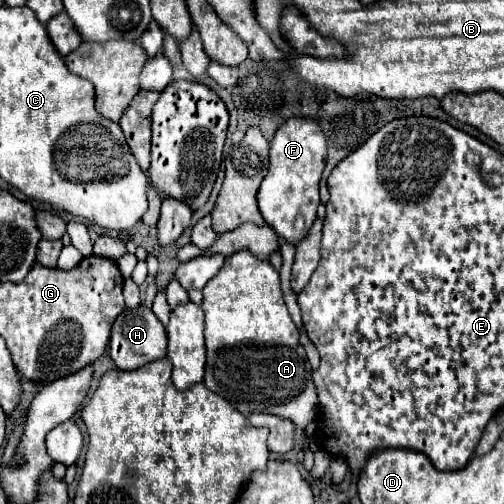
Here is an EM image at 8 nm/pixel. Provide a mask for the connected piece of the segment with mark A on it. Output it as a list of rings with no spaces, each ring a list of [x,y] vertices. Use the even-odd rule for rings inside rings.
[[[238,251],[224,261],[222,271],[202,289],[206,313],[206,375],[204,385],[228,399],[242,415],[270,413],[296,423],[296,415],[318,415],[318,397],[312,383],[312,367],[300,345],[300,333],[286,309],[280,275],[268,259],[256,259],[252,251]]]

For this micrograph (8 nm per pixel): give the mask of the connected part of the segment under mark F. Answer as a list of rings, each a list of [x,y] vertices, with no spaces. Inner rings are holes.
[[[292,117],[278,127],[270,141],[270,167],[258,189],[258,207],[264,221],[276,231],[280,241],[290,245],[300,243],[316,221],[316,209],[320,205],[318,183],[326,165],[324,159],[326,139],[314,119]]]

